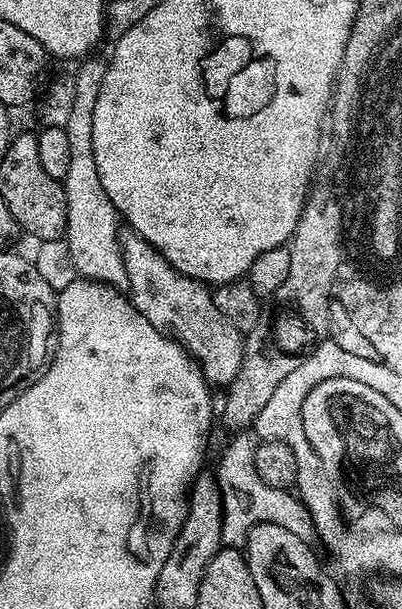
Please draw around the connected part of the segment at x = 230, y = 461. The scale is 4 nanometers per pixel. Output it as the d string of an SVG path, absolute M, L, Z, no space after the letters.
M242 431L235 432L231 436L234 438L223 447L222 458L218 461L218 469L216 468L218 486L222 492L223 546L245 546L246 536L252 531L252 527L256 527L260 523L276 523L280 527L288 527L288 531L292 531L292 535L300 535L307 539L313 538L315 536L314 524L301 497L295 495L290 489L277 489L268 483L264 483L264 479L260 479L260 475L256 471L256 463L254 462L255 446L253 444L250 445L251 438L249 436L246 438L246 436L247 434Z

